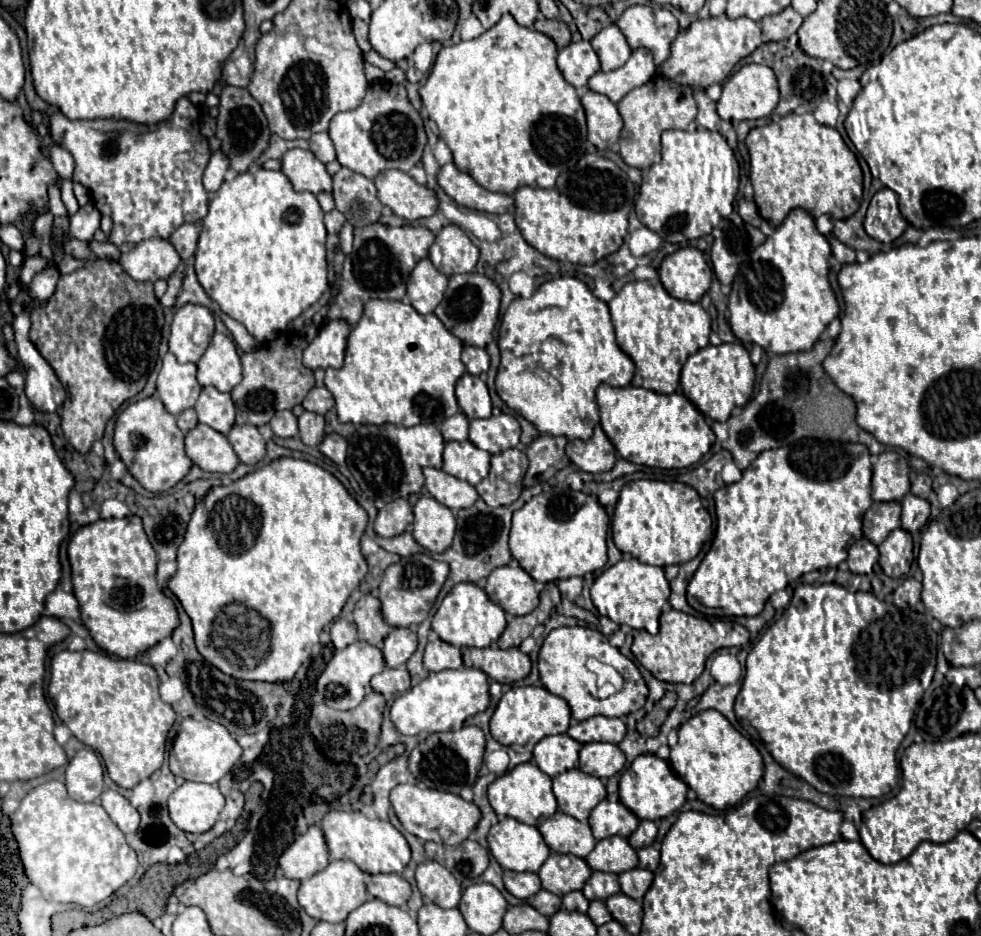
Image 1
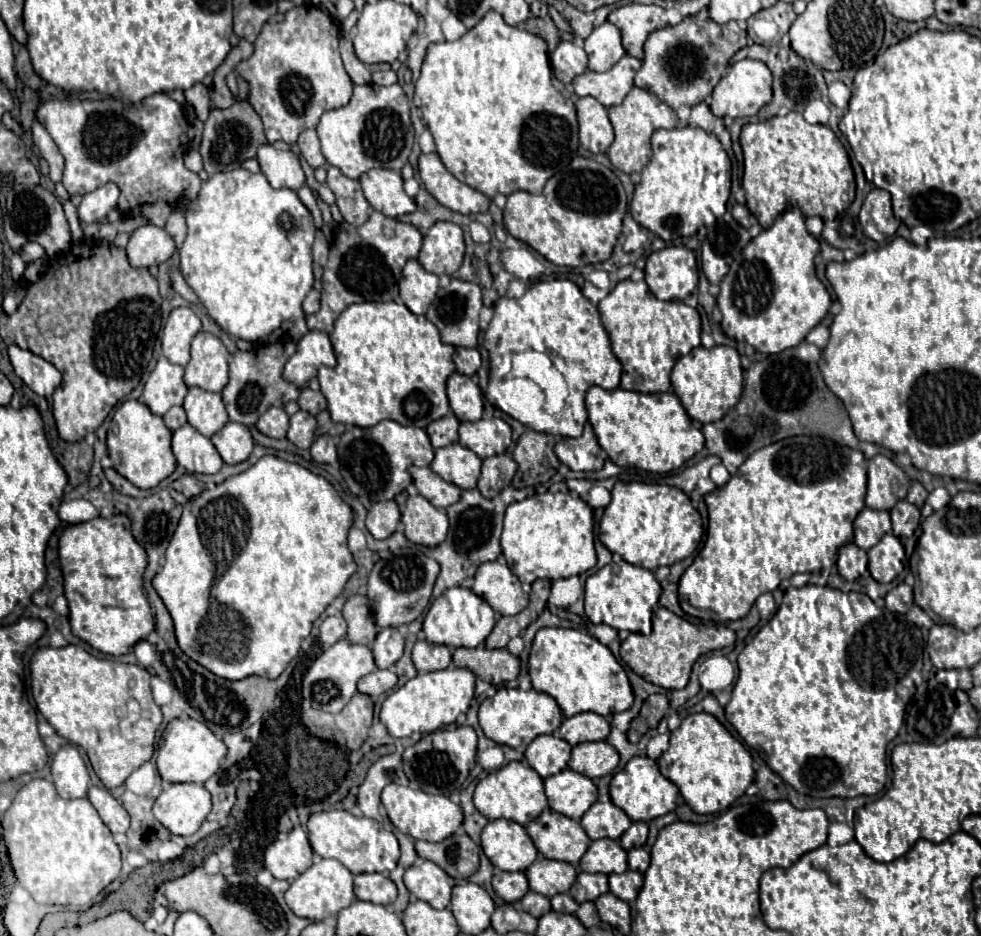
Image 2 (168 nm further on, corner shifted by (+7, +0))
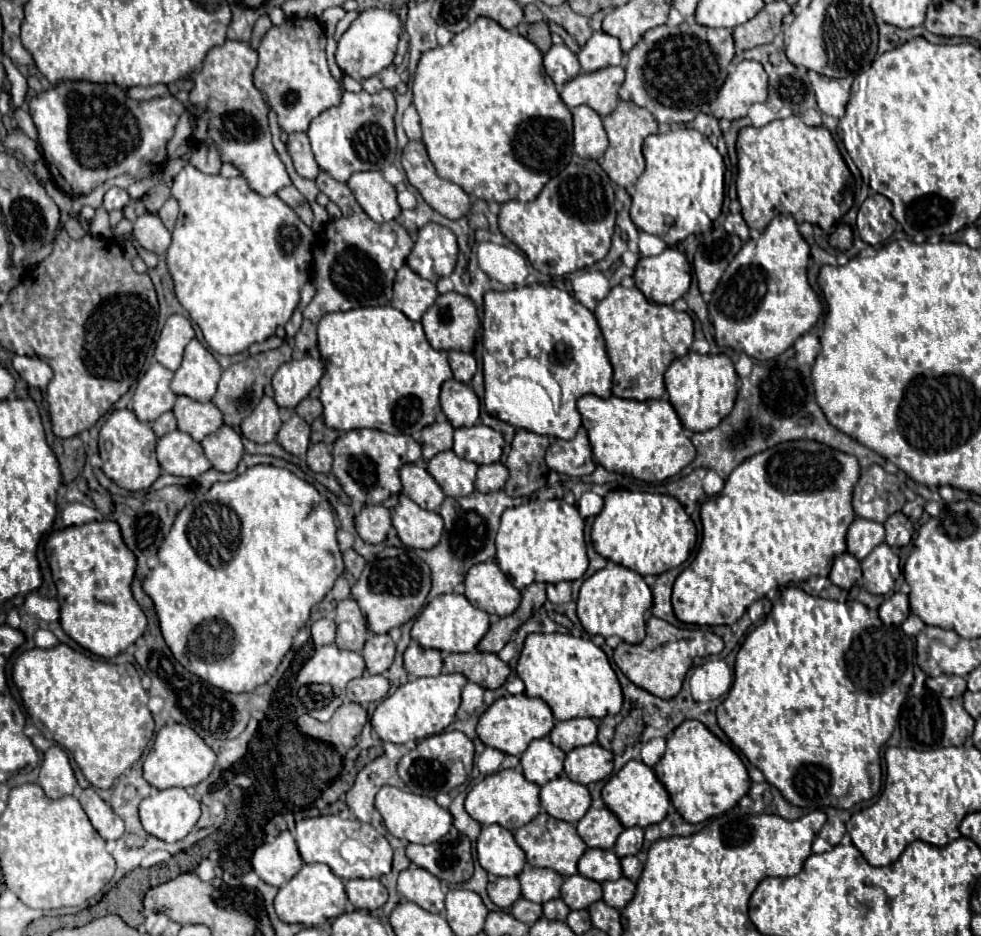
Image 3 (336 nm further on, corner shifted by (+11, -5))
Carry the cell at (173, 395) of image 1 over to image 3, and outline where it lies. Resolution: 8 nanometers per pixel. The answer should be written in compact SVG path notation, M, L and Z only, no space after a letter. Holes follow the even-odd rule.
M157 361L151 363L133 393L131 411L139 421L155 421L159 415L173 409L177 395L169 387L171 379L173 371L165 369Z

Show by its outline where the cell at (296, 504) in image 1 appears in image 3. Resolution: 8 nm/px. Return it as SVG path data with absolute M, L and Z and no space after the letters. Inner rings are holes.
M253 465L243 475L237 475L235 479L231 479L227 483L215 483L203 497L197 497L191 503L187 503L179 511L169 535L165 537L165 541L159 549L159 565L155 569L151 569L151 573L143 581L143 591L153 599L153 605L155 605L157 617L159 617L159 625L163 621L163 639L169 645L173 657L177 657L177 661L181 665L185 665L185 669L189 669L193 675L201 677L203 681L209 681L211 685L215 685L219 689L225 689L227 693L249 693L255 687L267 683L275 675L285 653L291 649L295 633L309 619L311 607L329 593L329 589L333 587L337 577L345 571L335 533L337 533L335 517L323 505L317 489L311 483L293 475L291 471L279 469L273 465Z

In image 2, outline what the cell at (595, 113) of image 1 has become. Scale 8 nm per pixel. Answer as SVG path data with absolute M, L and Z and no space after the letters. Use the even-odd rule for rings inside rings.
M575 98L575 108L579 116L579 140L581 144L597 152L607 152L613 142L613 126L607 116L607 108L599 104L595 98Z

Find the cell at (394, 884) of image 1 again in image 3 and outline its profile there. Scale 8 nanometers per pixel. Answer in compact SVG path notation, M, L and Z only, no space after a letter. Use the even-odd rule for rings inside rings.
M351 879L345 881L345 891L355 909L373 911L387 903L387 889L379 879Z

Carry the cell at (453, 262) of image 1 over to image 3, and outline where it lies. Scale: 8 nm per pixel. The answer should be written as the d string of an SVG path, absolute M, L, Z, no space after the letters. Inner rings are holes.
M427 223L419 231L413 251L407 257L407 265L419 277L435 283L441 277L451 275L457 263L457 253L459 249L453 231L437 223Z

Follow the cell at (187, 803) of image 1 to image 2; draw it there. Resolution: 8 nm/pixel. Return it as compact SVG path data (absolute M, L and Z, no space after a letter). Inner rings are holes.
M171 784L153 806L155 818L179 836L195 834L209 812L211 794L201 784Z

